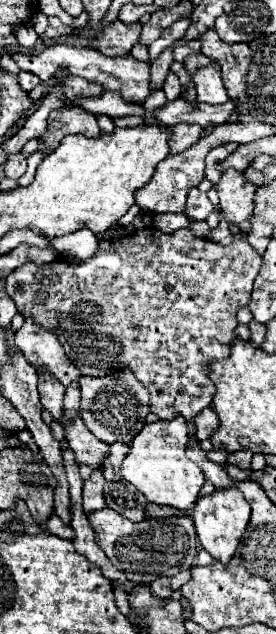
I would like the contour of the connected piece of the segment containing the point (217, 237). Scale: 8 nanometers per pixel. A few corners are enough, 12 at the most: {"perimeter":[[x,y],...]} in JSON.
{"perimeter":[[220,211],[219,226],[213,229],[207,238],[219,243],[231,234],[229,225],[224,220]]}

